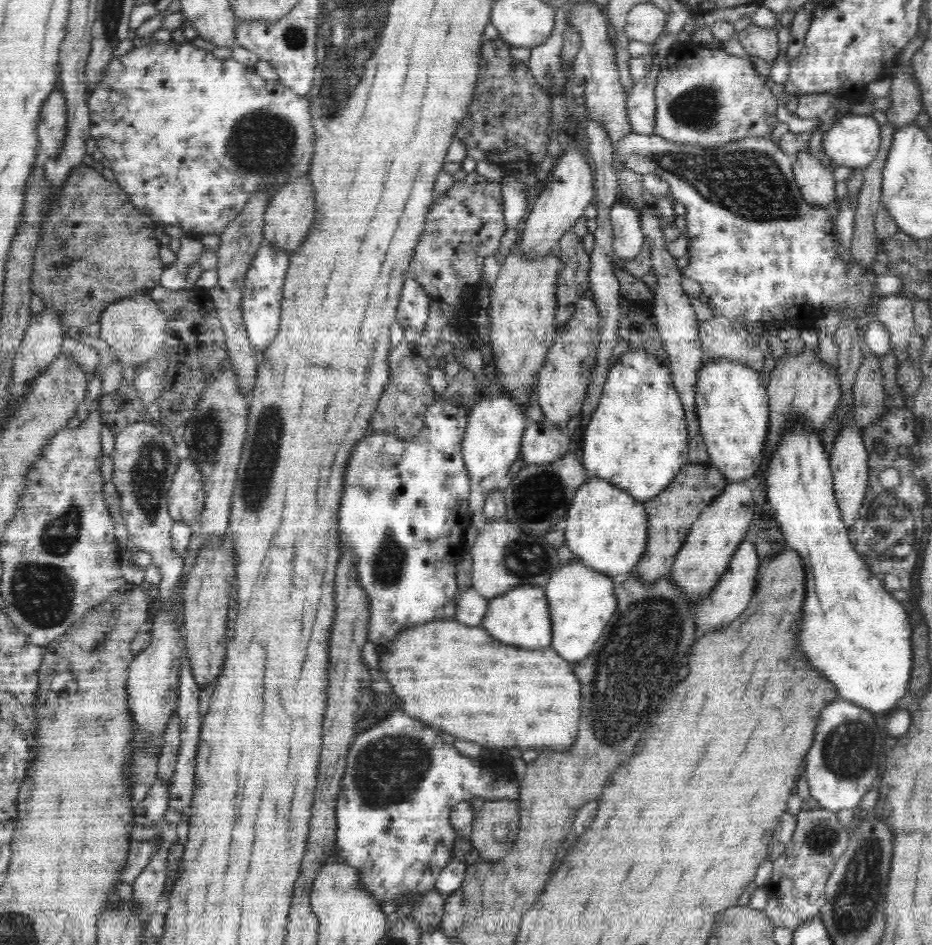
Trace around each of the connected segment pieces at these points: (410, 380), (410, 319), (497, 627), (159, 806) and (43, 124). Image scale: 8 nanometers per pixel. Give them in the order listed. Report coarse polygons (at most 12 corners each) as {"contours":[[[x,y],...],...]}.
{"contours":[[[415,344],[389,354],[369,429],[413,439],[435,390]],[[408,275],[400,292],[396,322],[421,332],[429,295]],[[545,586],[490,599],[482,628],[502,644],[552,647]],[[154,780],[148,796],[133,806],[136,826],[163,820],[169,807],[167,784]],[[59,87],[39,115],[39,150],[57,157],[67,135]]]}

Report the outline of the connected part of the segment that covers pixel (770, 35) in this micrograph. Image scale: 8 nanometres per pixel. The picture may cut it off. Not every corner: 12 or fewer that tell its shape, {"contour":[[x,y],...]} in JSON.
{"contour":[[750,24],[738,40],[750,57],[773,62],[779,27]]}

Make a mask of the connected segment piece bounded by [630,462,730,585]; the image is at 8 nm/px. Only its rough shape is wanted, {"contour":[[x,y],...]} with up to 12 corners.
{"contour":[[688,462],[644,501],[646,552],[630,576],[670,577],[702,509],[730,481]]}

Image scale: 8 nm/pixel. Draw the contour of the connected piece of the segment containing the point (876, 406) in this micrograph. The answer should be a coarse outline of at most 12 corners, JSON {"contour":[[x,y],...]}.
{"contour":[[878,356],[855,374],[853,422],[866,428],[886,410]]}

